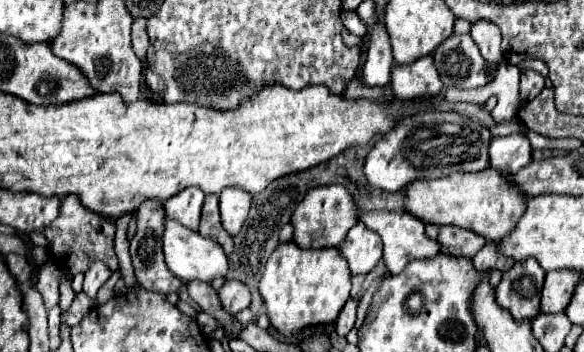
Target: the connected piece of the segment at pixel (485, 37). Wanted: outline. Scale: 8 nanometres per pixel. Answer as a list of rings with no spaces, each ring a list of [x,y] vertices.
[[[479,20],[471,26],[471,38],[475,40],[475,44],[479,46],[483,58],[487,62],[499,62],[503,60],[503,52],[501,52],[501,32],[499,26],[495,26],[495,22],[489,20]]]

